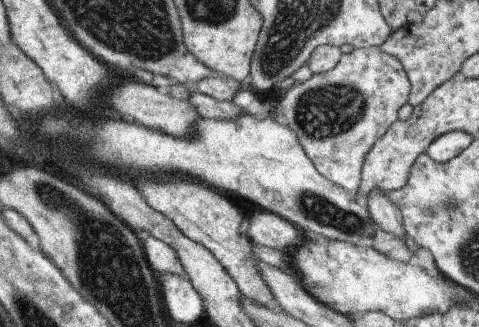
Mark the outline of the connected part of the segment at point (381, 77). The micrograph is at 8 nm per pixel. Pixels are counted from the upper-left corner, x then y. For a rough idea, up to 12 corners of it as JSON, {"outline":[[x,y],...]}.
{"outline":[[379,47],[295,82],[281,122],[351,196],[410,84]]}

